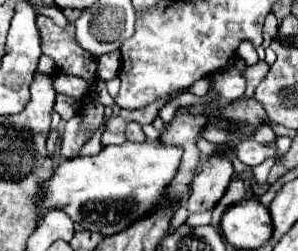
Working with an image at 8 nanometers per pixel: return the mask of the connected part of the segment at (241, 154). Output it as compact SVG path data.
M243 140L243 142L239 142L239 144L235 146L235 156L237 156L243 164L247 164L247 166L253 168L253 166L261 164L263 160L275 156L275 144L263 146L263 144L255 142L255 140Z

